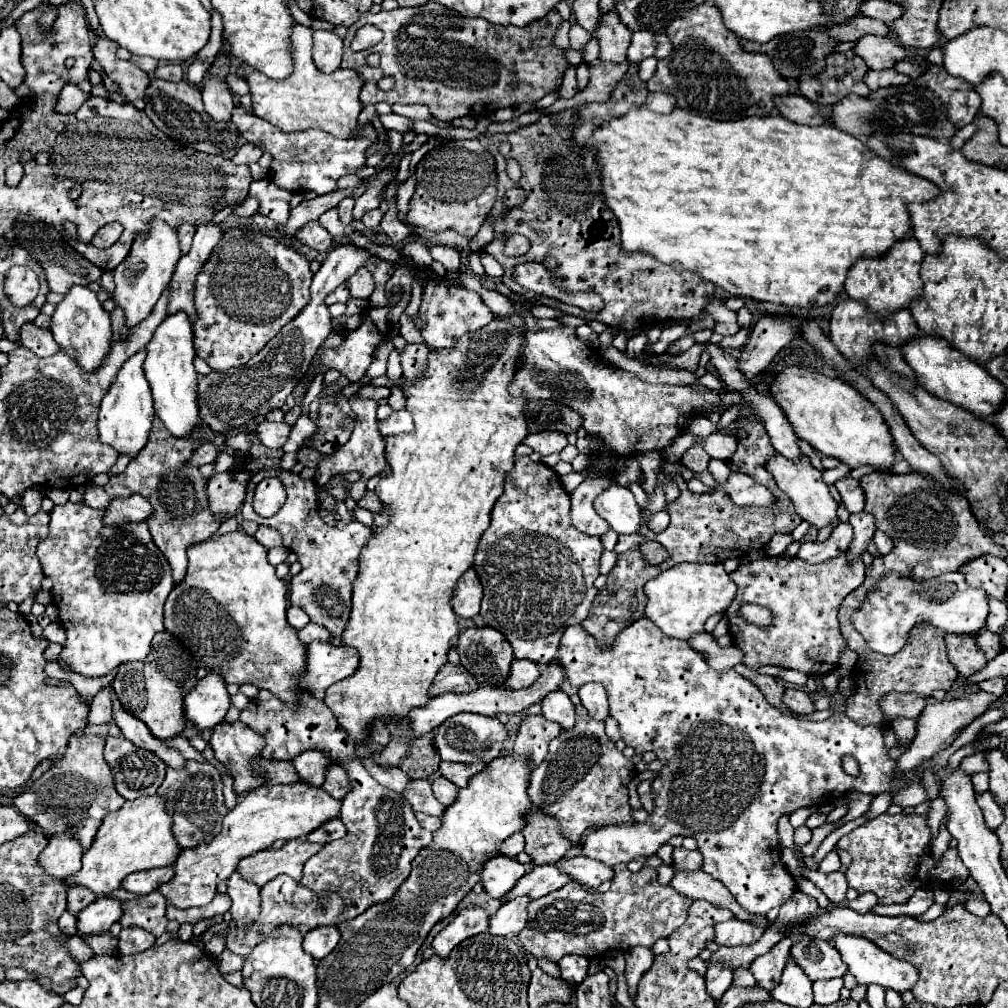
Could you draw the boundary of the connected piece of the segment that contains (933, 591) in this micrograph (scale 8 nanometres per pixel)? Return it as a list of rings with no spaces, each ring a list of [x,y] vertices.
[[[885,573],[875,589],[865,595],[861,607],[851,615],[853,627],[863,635],[867,647],[881,655],[895,655],[909,639],[915,623],[929,623],[945,633],[977,633],[987,619],[987,593],[967,587],[963,575],[943,573],[925,581],[915,581],[901,573]]]

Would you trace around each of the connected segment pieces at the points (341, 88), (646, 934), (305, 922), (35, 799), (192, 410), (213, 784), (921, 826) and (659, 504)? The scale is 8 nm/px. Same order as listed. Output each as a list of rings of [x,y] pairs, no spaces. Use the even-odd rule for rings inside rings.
[[[293,27],[293,61],[295,71],[283,79],[273,81],[259,71],[247,75],[247,83],[253,97],[253,113],[271,125],[279,127],[283,133],[295,133],[305,129],[321,129],[339,139],[351,139],[357,127],[357,117],[363,109],[359,93],[365,85],[363,77],[355,75],[353,69],[337,69],[333,73],[321,73],[311,59],[311,27]]]
[[[615,865],[613,871],[611,889],[605,893],[585,891],[571,881],[543,899],[531,901],[527,925],[519,933],[521,947],[533,957],[553,963],[571,953],[595,959],[609,951],[627,951],[637,945],[651,947],[657,939],[669,937],[685,923],[693,901],[679,895],[673,887],[661,885],[657,869],[643,867],[631,873],[627,865]]]
[[[279,875],[273,881],[269,881],[267,885],[263,885],[261,911],[259,911],[257,919],[253,921],[253,925],[249,925],[244,930],[232,927],[227,935],[226,947],[241,957],[247,957],[251,953],[251,949],[255,947],[255,943],[261,943],[275,927],[279,927],[283,923],[293,925],[295,929],[299,929],[301,935],[305,935],[307,931],[311,931],[319,925],[333,925],[335,919],[339,917],[339,911],[343,911],[343,901],[339,899],[339,895],[315,895],[313,891],[299,887],[299,883],[295,879],[291,879],[287,875]]]
[[[73,735],[65,755],[57,759],[53,767],[37,781],[33,781],[29,789],[17,795],[13,805],[23,817],[37,823],[47,837],[71,831],[71,835],[75,835],[75,839],[81,843],[83,851],[87,851],[105,815],[117,811],[125,803],[125,799],[113,787],[111,771],[103,759],[103,747],[105,737],[101,735]]]
[[[185,313],[169,315],[157,327],[145,351],[147,351],[145,377],[153,391],[155,415],[163,421],[163,425],[171,431],[171,435],[183,439],[203,423],[199,417],[199,403],[197,403],[197,371],[193,367],[193,359],[195,359],[193,331],[187,315]]]
[[[187,761],[185,767],[173,769],[167,767],[167,777],[161,783],[161,789],[157,791],[159,795],[167,795],[167,811],[173,819],[173,835],[179,843],[181,849],[193,849],[199,845],[203,839],[209,843],[215,835],[221,833],[221,821],[227,815],[227,807],[223,805],[223,781],[219,771],[211,763],[197,763],[197,761]]]
[[[883,813],[883,815],[867,821],[865,825],[853,829],[849,835],[841,837],[835,847],[845,849],[853,857],[853,863],[847,869],[849,887],[859,889],[859,893],[867,893],[867,891],[875,893],[879,903],[907,903],[909,897],[917,889],[924,886],[923,883],[929,883],[929,881],[945,881],[945,883],[959,881],[959,883],[963,883],[969,877],[969,871],[963,865],[957,849],[947,849],[943,853],[943,857],[937,861],[929,853],[929,841],[931,841],[931,827],[927,825],[927,815],[915,815],[915,813],[911,813],[911,815],[905,815],[905,813],[889,815],[889,813]]]
[[[659,469],[655,493],[649,495],[647,507],[641,509],[643,527],[639,527],[639,535],[643,535],[645,539],[659,541],[671,553],[671,559],[661,565],[661,571],[669,569],[677,563],[683,563],[683,561],[701,561],[701,563],[717,563],[719,561],[719,563],[723,563],[727,559],[745,557],[749,553],[749,549],[761,549],[761,545],[767,545],[769,539],[773,537],[773,535],[765,533],[765,525],[761,525],[761,527],[749,525],[749,517],[751,517],[749,507],[737,507],[723,492],[711,490],[710,493],[703,495],[693,493],[680,474],[667,475]],[[667,480],[677,483],[681,489],[681,495],[671,505],[665,503],[665,493],[661,489],[661,485]],[[659,509],[669,511],[671,523],[663,533],[655,535],[647,529],[647,519],[651,513],[657,513]]]

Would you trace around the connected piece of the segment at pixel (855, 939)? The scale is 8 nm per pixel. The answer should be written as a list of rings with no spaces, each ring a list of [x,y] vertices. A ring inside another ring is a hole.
[[[843,933],[843,935],[835,935],[833,941],[835,941],[835,947],[841,953],[843,963],[849,967],[847,971],[851,975],[855,975],[855,979],[859,983],[863,983],[863,985],[877,983],[881,987],[889,987],[889,989],[895,989],[895,991],[905,991],[905,989],[911,989],[917,983],[917,979],[919,979],[919,973],[917,973],[917,969],[911,963],[903,963],[903,961],[893,959],[889,953],[885,953],[879,947],[875,947],[875,943],[859,937],[859,935]]]

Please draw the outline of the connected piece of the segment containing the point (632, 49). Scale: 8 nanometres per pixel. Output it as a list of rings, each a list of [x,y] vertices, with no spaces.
[[[637,31],[631,37],[631,45],[627,49],[627,59],[643,61],[655,55],[655,33],[651,31]]]

